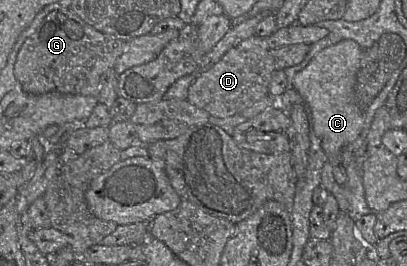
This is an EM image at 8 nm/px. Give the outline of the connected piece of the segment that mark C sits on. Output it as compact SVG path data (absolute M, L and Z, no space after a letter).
M346 39L329 46L315 55L310 63L293 78L292 86L300 94L311 112L312 126L327 161L333 168L333 176L339 185L344 185L347 175L341 163L341 152L356 140L365 121L363 111L356 99L356 77L360 68L363 49L358 43Z

